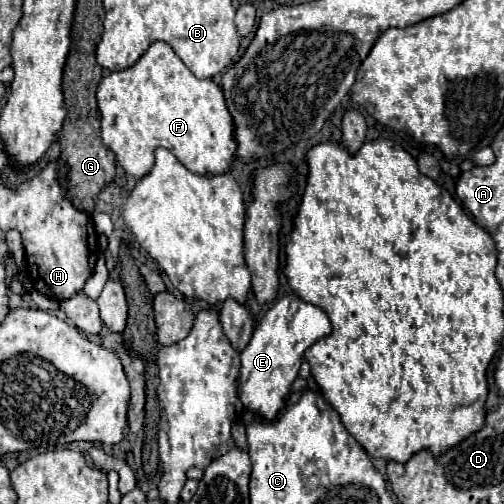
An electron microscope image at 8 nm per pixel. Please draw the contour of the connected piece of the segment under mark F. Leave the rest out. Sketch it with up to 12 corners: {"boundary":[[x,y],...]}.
{"boundary":[[165,42],[97,88],[101,138],[137,180],[167,148],[201,176],[237,150],[221,88]]}

